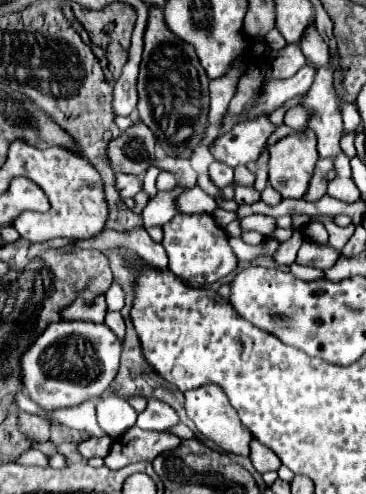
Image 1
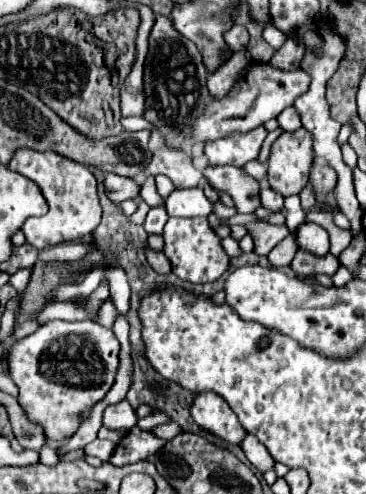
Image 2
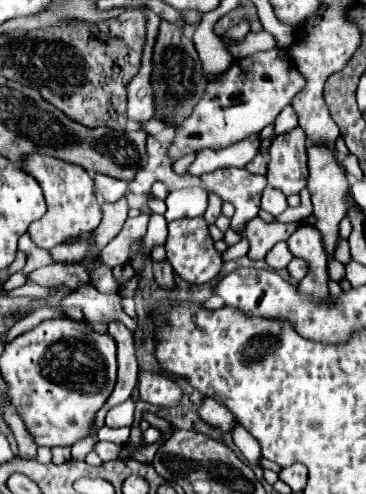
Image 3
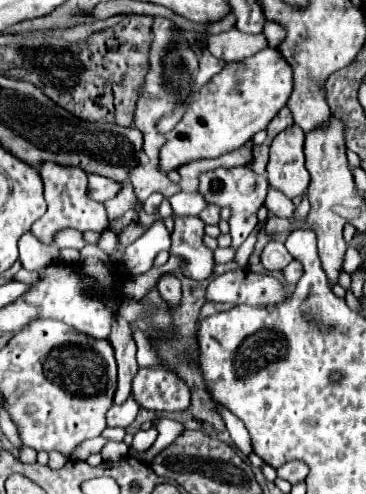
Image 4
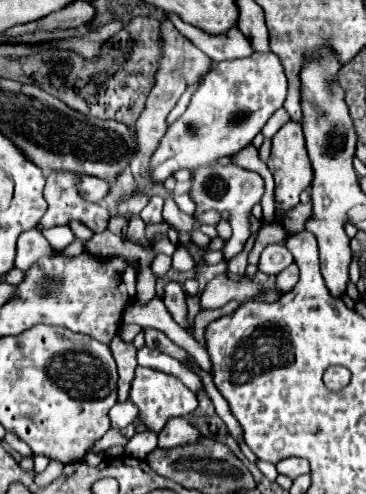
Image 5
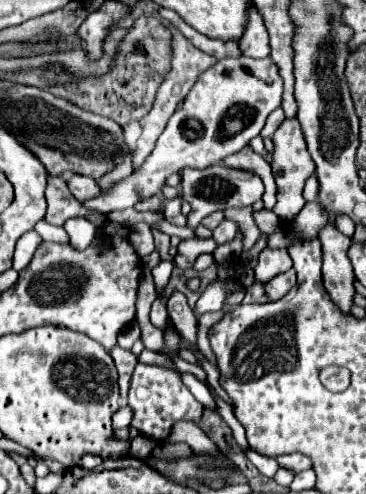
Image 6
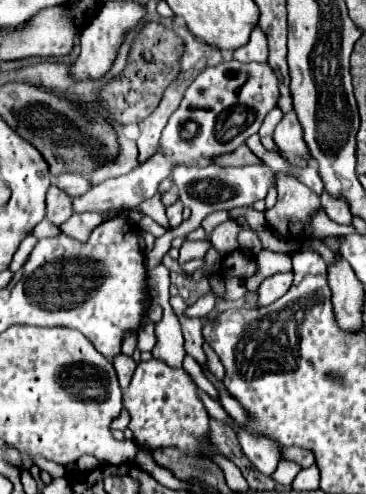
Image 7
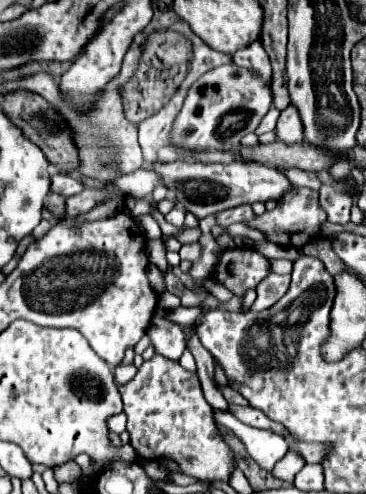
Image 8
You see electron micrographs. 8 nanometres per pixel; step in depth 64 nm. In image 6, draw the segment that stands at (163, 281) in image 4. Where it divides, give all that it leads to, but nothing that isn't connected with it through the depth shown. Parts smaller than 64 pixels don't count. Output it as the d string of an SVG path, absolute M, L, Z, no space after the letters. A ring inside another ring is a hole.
M174 292L168 300L168 314L172 324L180 330L180 334L190 342L196 344L196 316L192 312L192 308L186 302L186 296L182 292Z

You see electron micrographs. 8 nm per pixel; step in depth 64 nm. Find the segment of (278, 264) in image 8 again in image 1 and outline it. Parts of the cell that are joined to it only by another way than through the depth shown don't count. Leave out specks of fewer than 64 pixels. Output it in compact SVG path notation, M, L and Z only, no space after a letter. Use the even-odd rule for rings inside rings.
M294 232L292 238L286 240L286 242L280 246L280 250L274 254L274 260L276 260L278 264L284 264L284 266L292 264L292 262L296 260L296 254L298 254L300 246L302 246L302 236L300 236L298 232Z

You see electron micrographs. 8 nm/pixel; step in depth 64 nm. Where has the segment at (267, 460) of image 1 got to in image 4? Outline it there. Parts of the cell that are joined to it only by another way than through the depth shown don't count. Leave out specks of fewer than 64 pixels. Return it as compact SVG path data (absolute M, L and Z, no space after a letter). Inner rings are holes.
M220 408L220 414L222 414L224 422L226 422L226 428L228 428L234 444L240 448L240 452L244 456L250 456L254 450L252 450L252 440L248 436L248 430L244 428L244 424L232 412L226 412L226 408Z

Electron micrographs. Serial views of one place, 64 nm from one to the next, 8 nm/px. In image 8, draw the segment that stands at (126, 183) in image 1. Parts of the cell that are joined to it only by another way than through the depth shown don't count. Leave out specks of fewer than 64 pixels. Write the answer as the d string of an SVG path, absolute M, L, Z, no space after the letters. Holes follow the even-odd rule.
M54 174L52 176L52 190L60 192L62 196L74 196L84 190L84 184L78 178L72 178L70 174Z

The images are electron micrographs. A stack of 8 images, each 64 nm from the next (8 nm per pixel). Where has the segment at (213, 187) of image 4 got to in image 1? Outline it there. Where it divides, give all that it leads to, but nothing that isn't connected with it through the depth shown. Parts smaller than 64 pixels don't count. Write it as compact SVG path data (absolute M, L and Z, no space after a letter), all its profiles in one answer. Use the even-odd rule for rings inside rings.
M214 160L214 162L210 164L210 178L212 178L212 182L214 182L216 186L220 186L220 188L228 186L228 184L232 182L232 176L234 176L232 168L228 168L224 162ZM249 186L249 189L245 189L245 193L235 193L234 199L238 204L252 204L260 200L260 192L254 186Z

